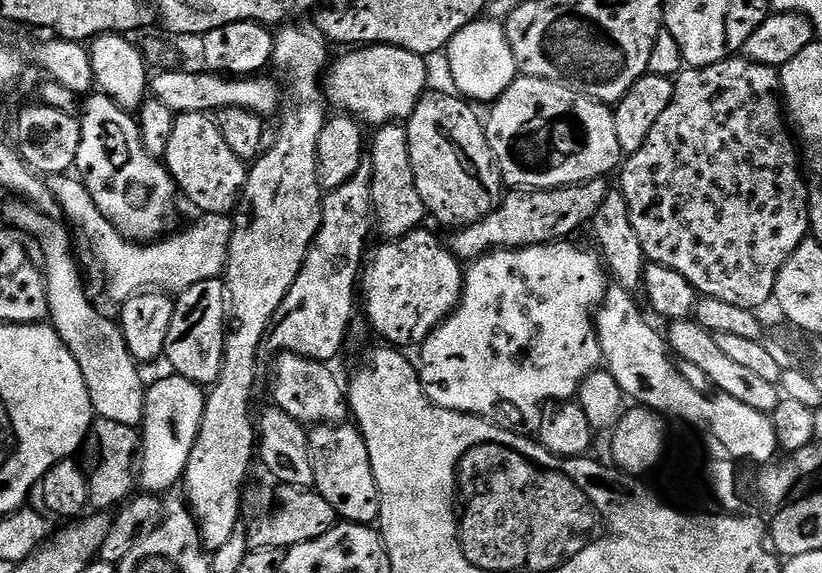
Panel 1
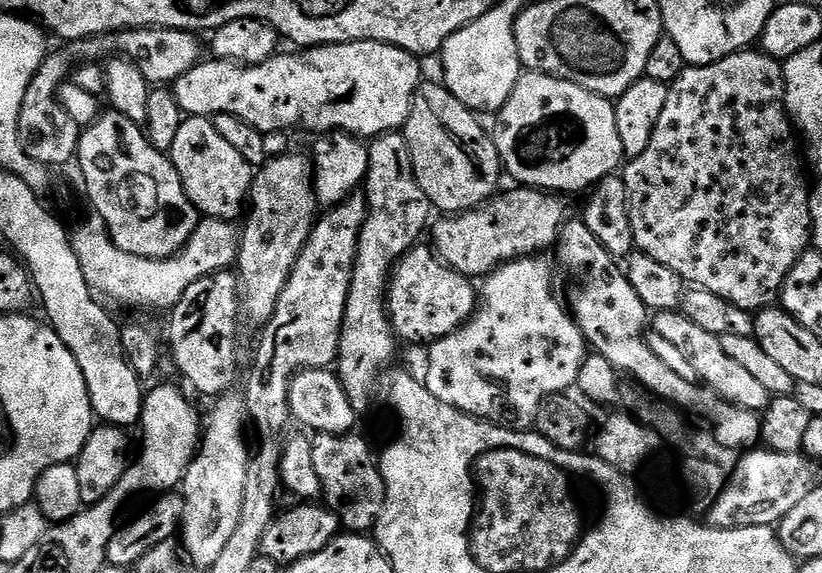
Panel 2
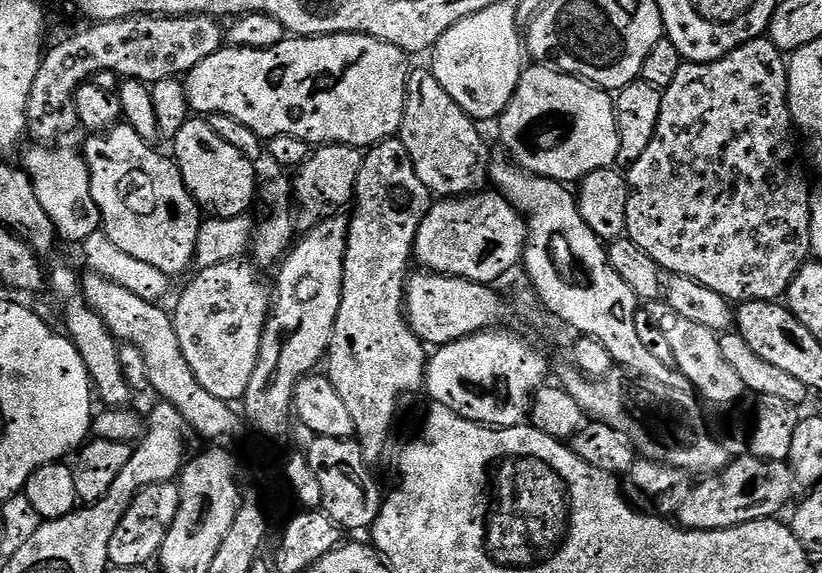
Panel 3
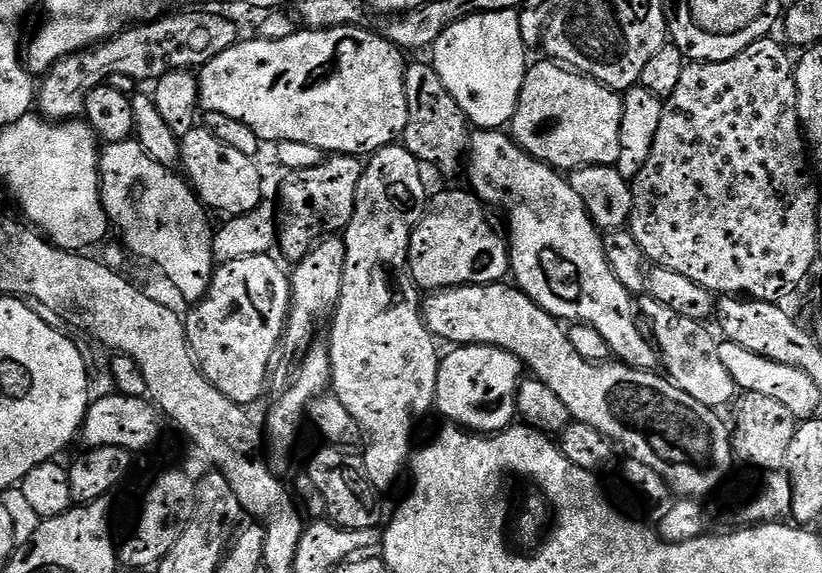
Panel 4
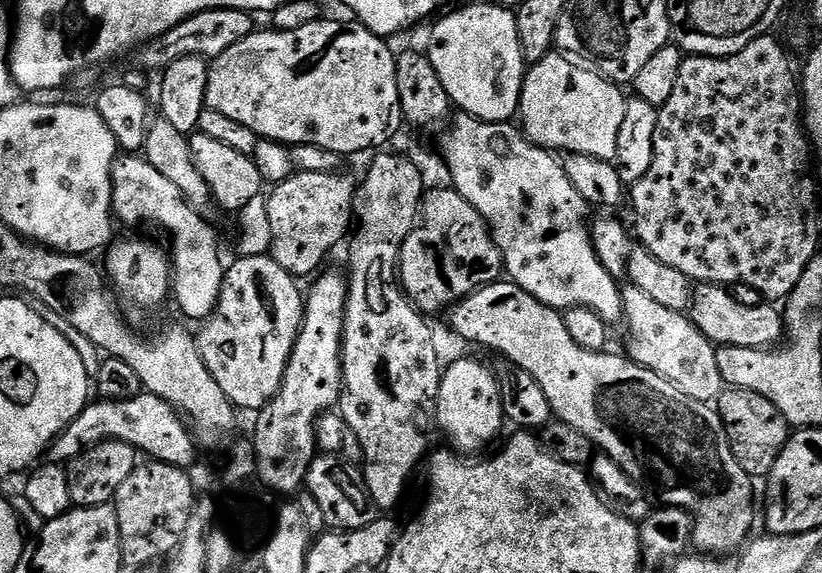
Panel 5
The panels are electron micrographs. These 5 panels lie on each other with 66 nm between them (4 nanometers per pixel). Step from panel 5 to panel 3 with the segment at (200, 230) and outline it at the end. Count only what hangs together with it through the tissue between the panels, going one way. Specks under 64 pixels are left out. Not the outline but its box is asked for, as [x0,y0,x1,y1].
[82,122,202,278]

